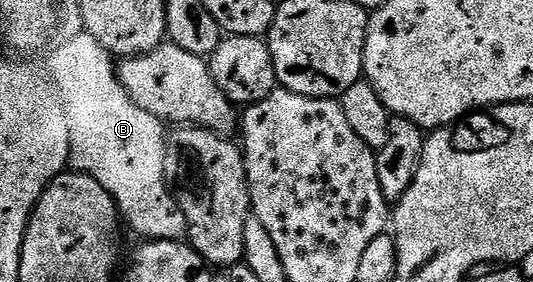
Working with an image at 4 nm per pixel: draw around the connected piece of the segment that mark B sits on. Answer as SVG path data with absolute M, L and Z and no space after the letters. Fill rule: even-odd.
M82 32L78 36L74 36L74 40L70 40L70 44L62 44L62 48L52 51L50 61L52 61L52 70L50 69L52 83L60 90L62 100L66 104L66 116L70 120L70 152L68 153L68 160L71 169L77 174L89 174L91 178L98 180L98 184L102 184L102 188L106 188L106 192L115 200L119 217L123 221L125 218L141 234L141 239L170 240L171 242L183 239L188 228L188 221L185 220L184 213L177 206L176 199L166 180L166 148L168 147L168 139L166 137L165 123L161 119L155 118L150 112L146 112L146 108L138 108L138 104L134 104L134 100L130 100L126 88L120 82L114 55L93 34Z

